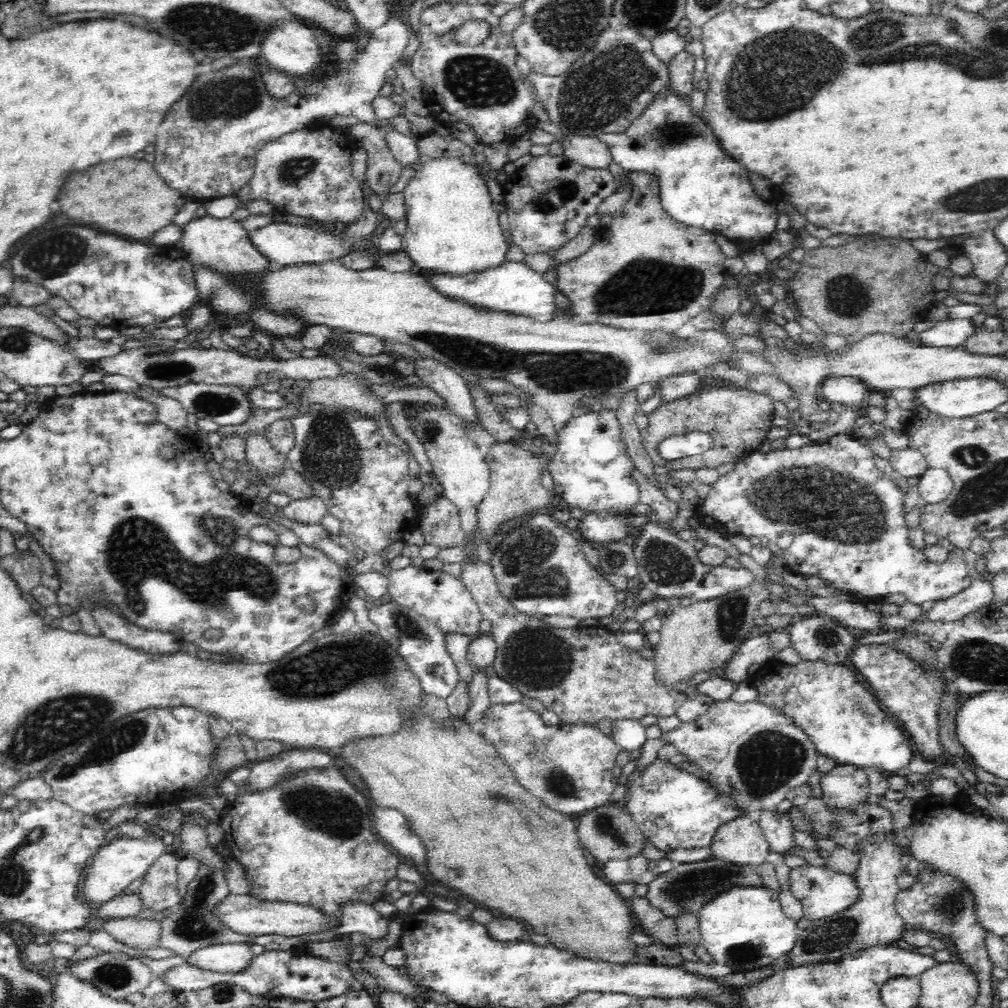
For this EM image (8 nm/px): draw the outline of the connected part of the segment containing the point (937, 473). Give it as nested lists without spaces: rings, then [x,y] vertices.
[[[930,468],[920,478],[920,486],[916,490],[920,492],[920,498],[926,502],[926,506],[944,504],[952,496],[952,492],[954,492],[954,482],[950,480],[948,472]]]

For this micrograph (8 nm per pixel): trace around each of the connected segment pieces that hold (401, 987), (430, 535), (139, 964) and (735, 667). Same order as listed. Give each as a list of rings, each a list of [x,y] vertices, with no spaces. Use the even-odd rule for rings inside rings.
[[[364,954],[360,960],[360,966],[364,968],[366,974],[370,974],[376,982],[376,986],[380,990],[388,990],[388,992],[400,992],[400,994],[416,994],[418,996],[418,988],[414,986],[414,982],[404,974],[404,970],[398,970],[394,966],[388,966],[384,962],[382,956],[374,956],[370,954]]]
[[[440,498],[436,504],[420,510],[418,532],[424,536],[426,544],[438,548],[456,548],[464,542],[460,510],[446,498]]]
[[[98,954],[98,956],[92,956],[92,958],[86,958],[86,960],[72,960],[68,964],[68,968],[72,970],[72,974],[80,980],[86,980],[90,984],[94,984],[102,994],[108,994],[112,998],[116,998],[118,1002],[126,1002],[124,998],[128,994],[142,994],[150,984],[152,984],[152,970],[148,968],[148,964],[144,964],[140,958],[130,958],[126,954]]]
[[[764,630],[764,634],[758,636],[758,638],[748,636],[740,644],[740,648],[734,652],[734,656],[724,664],[724,668],[720,668],[720,674],[732,684],[746,682],[746,680],[750,680],[748,668],[752,664],[760,664],[762,666],[768,660],[774,660],[776,654],[778,654],[778,650],[772,646],[772,642],[768,638],[768,632]]]

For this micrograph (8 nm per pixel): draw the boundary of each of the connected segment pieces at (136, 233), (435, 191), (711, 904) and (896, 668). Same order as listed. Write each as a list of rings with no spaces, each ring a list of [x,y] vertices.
[[[122,158],[74,174],[62,188],[58,200],[62,204],[62,212],[72,220],[80,220],[88,226],[92,224],[94,228],[112,234],[130,236],[132,240],[148,240],[158,230],[172,224],[174,216],[190,198],[166,184],[152,164],[134,158]]]
[[[452,158],[432,160],[426,168],[422,168],[406,186],[406,220],[408,230],[404,234],[404,258],[408,264],[416,266],[420,272],[430,272],[430,276],[448,276],[462,278],[468,274],[482,274],[486,270],[496,270],[508,264],[508,240],[502,236],[504,230],[498,222],[498,212],[494,210],[494,202],[488,194],[486,184],[478,178],[474,166],[466,166]]]
[[[730,886],[714,894],[700,912],[700,936],[706,952],[722,966],[732,966],[736,972],[770,966],[776,958],[788,954],[798,940],[798,920],[786,916],[780,894],[762,886]]]
[[[856,644],[854,652],[852,652],[852,662],[856,666],[858,672],[862,672],[866,676],[866,680],[872,684],[872,690],[876,694],[876,698],[902,722],[904,730],[910,734],[918,756],[926,762],[934,762],[936,766],[942,766],[942,760],[948,760],[944,746],[940,742],[940,708],[942,708],[942,700],[946,694],[952,692],[952,682],[948,680],[948,676],[944,674],[940,664],[930,664],[930,662],[920,662],[916,658],[912,658],[910,654],[906,654],[902,648],[898,648],[896,644]]]

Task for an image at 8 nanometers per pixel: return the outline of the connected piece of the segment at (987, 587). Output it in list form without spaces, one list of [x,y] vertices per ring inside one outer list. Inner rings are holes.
[[[990,578],[986,580],[974,580],[970,588],[940,600],[924,620],[930,622],[956,622],[962,620],[964,616],[980,610],[982,606],[992,606],[992,600],[996,598],[994,592],[994,584],[990,582]]]

